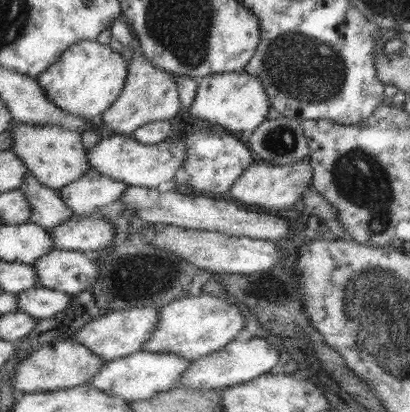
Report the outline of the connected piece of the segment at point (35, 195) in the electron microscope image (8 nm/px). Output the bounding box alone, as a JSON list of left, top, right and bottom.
[19,175,74,229]

